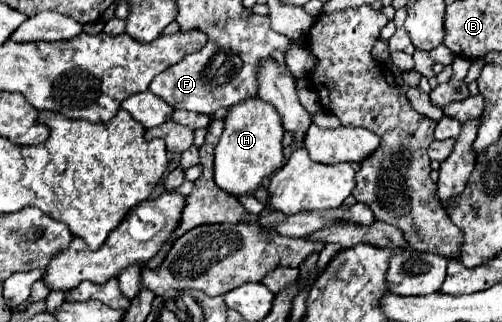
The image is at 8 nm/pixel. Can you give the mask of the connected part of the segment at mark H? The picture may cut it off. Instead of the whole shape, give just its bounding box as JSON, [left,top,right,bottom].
[215,96,283,196]

